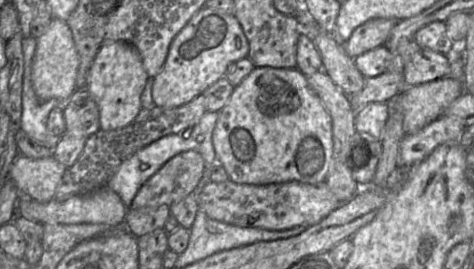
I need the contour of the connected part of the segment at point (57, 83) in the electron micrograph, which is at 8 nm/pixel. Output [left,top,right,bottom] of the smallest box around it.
[32,18,79,102]

